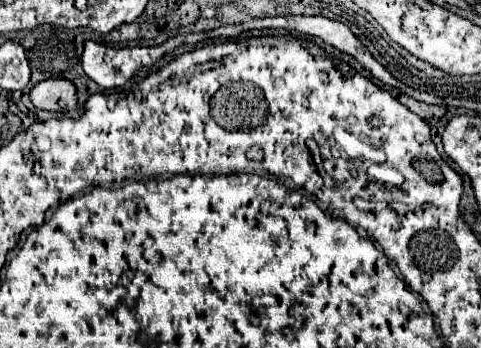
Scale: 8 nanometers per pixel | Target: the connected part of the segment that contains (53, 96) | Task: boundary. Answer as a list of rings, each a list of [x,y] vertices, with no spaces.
[[[48,78],[30,90],[30,102],[38,110],[48,112],[64,112],[64,108],[76,110],[76,88],[70,80]]]

